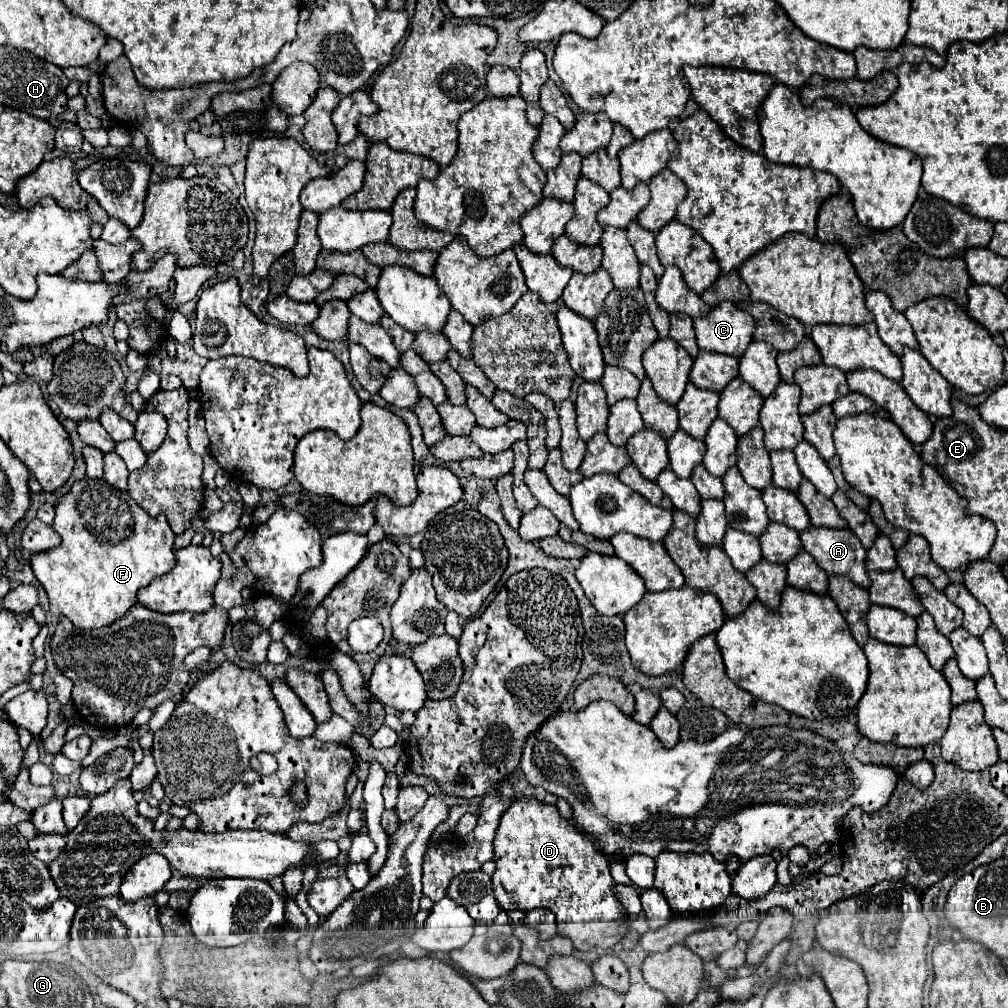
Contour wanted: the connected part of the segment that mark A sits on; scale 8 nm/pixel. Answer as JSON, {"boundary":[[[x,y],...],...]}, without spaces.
{"boundary":[[[809,526],[799,536],[801,536],[801,542],[803,542],[803,548],[815,558],[815,562],[827,574],[845,576],[851,582],[855,582],[857,586],[861,586],[861,588],[867,588],[871,584],[871,580],[867,576],[867,570],[865,570],[865,552],[867,550],[861,546],[859,538],[849,528],[835,530],[835,528],[815,528],[815,526]]]}

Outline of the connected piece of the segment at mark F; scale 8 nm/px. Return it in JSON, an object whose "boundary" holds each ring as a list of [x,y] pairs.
{"boundary":[[[83,478],[75,482],[71,492],[59,498],[59,504],[55,506],[53,528],[61,534],[61,546],[33,554],[31,568],[49,596],[51,614],[69,618],[77,628],[103,628],[123,618],[131,606],[137,604],[137,592],[175,566],[175,534],[165,516],[151,518],[145,510],[135,506],[135,500],[131,500],[127,492],[113,488],[105,480]]]}

